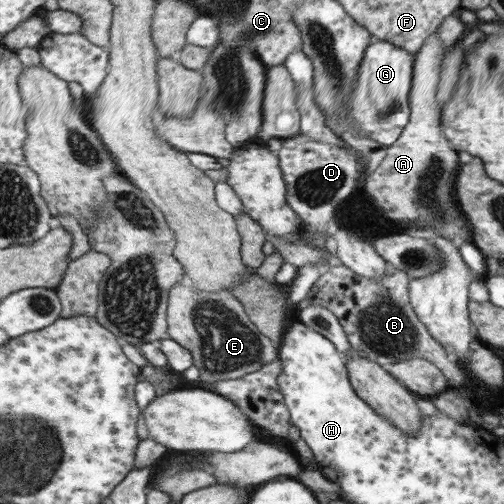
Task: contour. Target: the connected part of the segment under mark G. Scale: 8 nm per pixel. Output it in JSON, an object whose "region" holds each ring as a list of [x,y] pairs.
{"region":[[[372,40],[365,49],[358,66],[358,76],[351,95],[345,103],[345,116],[357,122],[361,134],[369,134],[373,142],[388,147],[399,140],[401,132],[408,124],[410,108],[408,96],[412,81],[414,55],[385,40]]]}

